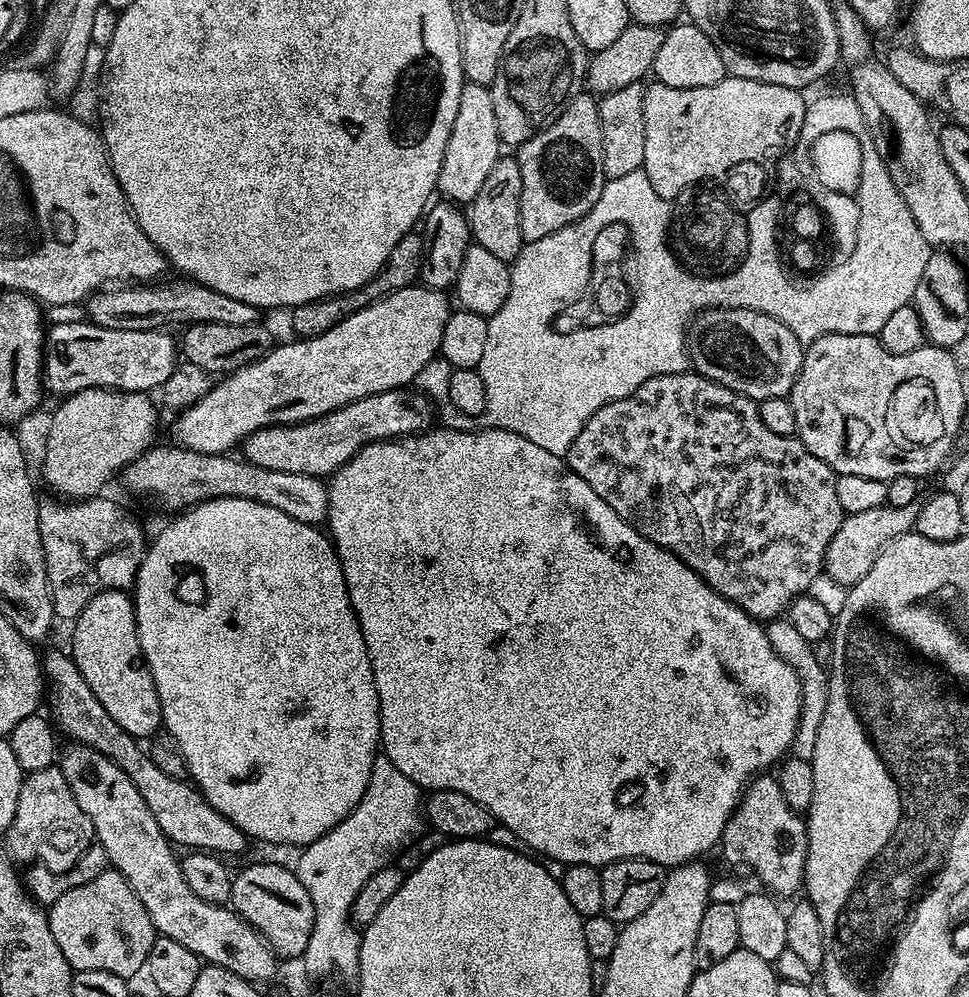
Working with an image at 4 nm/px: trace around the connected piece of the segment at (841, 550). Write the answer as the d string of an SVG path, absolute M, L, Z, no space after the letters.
M887 503L874 510L862 510L862 514L845 515L842 526L838 526L838 534L834 534L824 555L824 572L839 584L857 584L870 571L870 566L874 566L878 554L882 554L891 540L915 529L919 509L919 503L897 508Z

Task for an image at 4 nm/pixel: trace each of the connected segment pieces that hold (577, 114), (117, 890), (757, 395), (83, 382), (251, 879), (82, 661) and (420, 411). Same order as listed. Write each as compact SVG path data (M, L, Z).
M575 96L551 124L519 145L515 158L522 170L520 225L525 242L546 238L546 234L578 222L598 202L604 189L602 122L597 97Z
M105 870L94 878L94 882L86 882L82 886L74 886L74 890L66 890L58 902L47 909L50 934L54 934L54 942L58 942L58 950L62 950L62 958L72 967L73 972L82 970L106 970L110 974L118 974L122 979L131 981L145 971L150 954L150 946L156 941L157 931L150 922L150 914L146 914L146 906L138 902L138 894L124 881L124 875L115 870Z
M714 308L693 319L686 347L691 367L700 375L757 402L787 397L804 361L800 340L778 318L745 308Z
M68 320L53 328L51 325L46 332L42 384L56 398L91 388L113 388L115 392L136 394L132 392L144 392L148 384L159 386L170 378L172 368L169 365L159 364L156 360L148 360L144 364L143 331L103 328L81 320Z
M252 864L241 872L237 871L232 877L230 904L250 927L256 929L264 937L264 941L268 943L268 947L276 953L277 957L303 957L316 921L316 911L310 902L310 894L306 894L306 886L302 886L302 882L296 877L291 867L283 868L280 864Z
M127 591L98 593L82 610L72 628L72 648L70 655L75 660L82 677L89 683L90 690L100 702L102 708L110 714L114 722L128 731L135 738L151 738L161 731L160 695L154 686L148 664L140 653L140 639L136 629L136 605Z
M407 387L386 390L378 394L370 394L366 398L358 398L338 410L301 424L279 424L269 428L260 428L242 441L243 459L254 466L262 466L266 470L286 470L286 474L310 474L321 478L331 477L341 466L348 464L358 450L379 440L399 440L406 436L415 436L427 429L434 420L433 401L419 390Z

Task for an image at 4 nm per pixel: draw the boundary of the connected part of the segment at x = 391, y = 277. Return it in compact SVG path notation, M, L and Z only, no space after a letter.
M416 230L407 232L402 238L402 242L398 242L398 246L394 246L390 258L384 264L384 269L369 284L364 284L353 292L344 292L340 296L328 296L324 300L306 302L302 306L291 309L290 316L292 316L292 328L296 331L295 335L300 338L307 338L326 334L326 330L338 326L338 322L350 318L350 314L370 306L375 300L381 300L383 296L389 296L390 293L403 288L413 287L419 281L420 270L425 267L425 264L426 245L423 235Z

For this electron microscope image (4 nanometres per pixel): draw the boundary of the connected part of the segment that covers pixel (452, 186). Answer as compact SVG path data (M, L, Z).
M465 83L462 94L458 98L458 118L454 118L454 126L450 130L450 138L446 142L446 154L442 158L442 170L438 174L436 187L439 195L445 201L457 206L471 205L472 199L482 190L482 182L486 182L494 162L498 162L502 155L502 145L498 134L498 118L494 118L494 98L491 87L483 84Z

